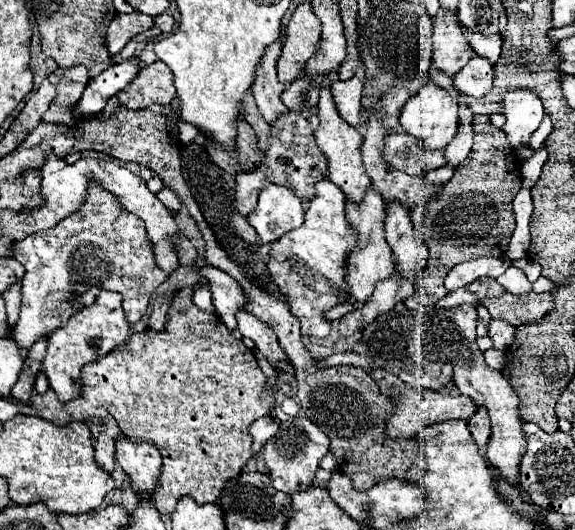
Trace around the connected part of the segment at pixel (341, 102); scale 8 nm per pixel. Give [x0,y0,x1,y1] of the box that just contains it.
[331,77,363,127]

